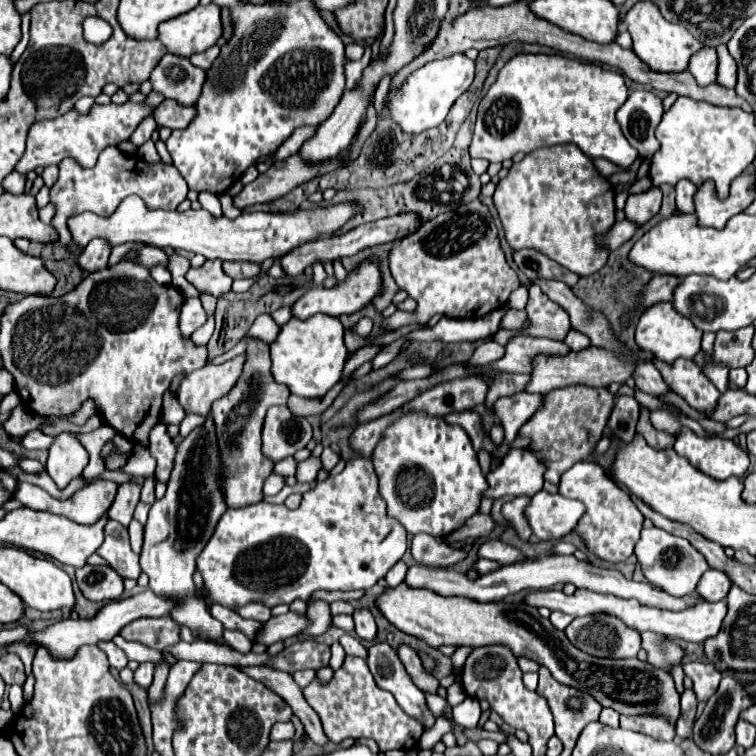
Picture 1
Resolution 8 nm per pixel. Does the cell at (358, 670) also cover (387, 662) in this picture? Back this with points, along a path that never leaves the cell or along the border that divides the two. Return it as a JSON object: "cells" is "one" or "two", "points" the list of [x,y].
{"cells":"two","points":[[366,660],[376,685],[380,689],[391,693],[394,699],[396,699],[397,704],[409,716],[421,721],[425,729]]}

